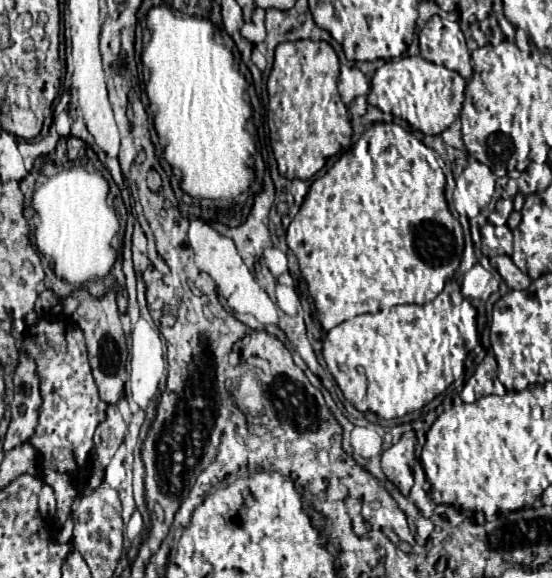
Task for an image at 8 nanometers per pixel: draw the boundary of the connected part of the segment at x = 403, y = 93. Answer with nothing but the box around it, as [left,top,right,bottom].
[368,56,466,134]

